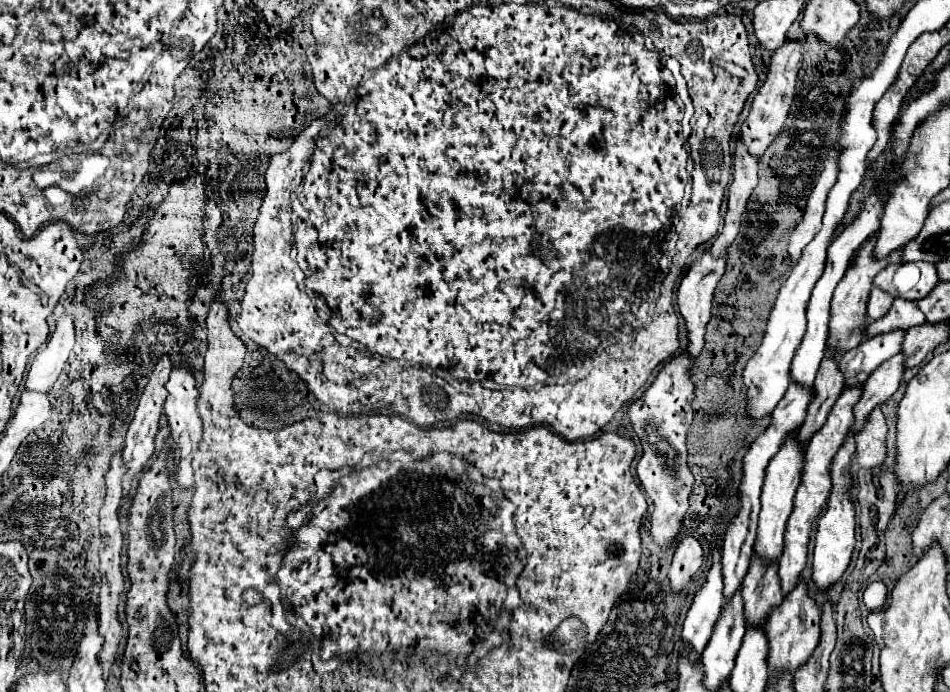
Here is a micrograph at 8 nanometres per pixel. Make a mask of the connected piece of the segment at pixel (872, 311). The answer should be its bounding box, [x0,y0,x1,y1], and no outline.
[867,287,895,321]

